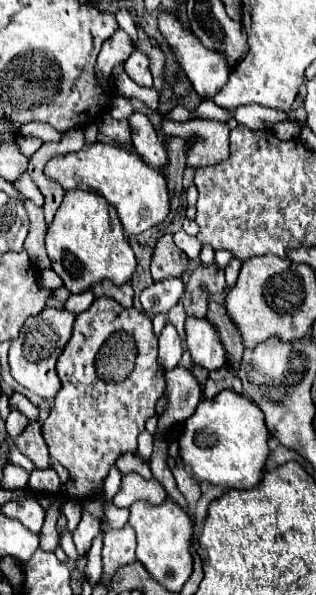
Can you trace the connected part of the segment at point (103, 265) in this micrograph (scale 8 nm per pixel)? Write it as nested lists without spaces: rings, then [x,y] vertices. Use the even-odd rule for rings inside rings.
[[[85,190],[65,192],[55,220],[47,228],[45,244],[51,268],[61,276],[65,288],[71,294],[87,292],[103,280],[111,280],[113,284],[123,286],[131,282],[135,274],[135,254],[127,242],[123,226],[119,224],[117,212],[99,194]]]

